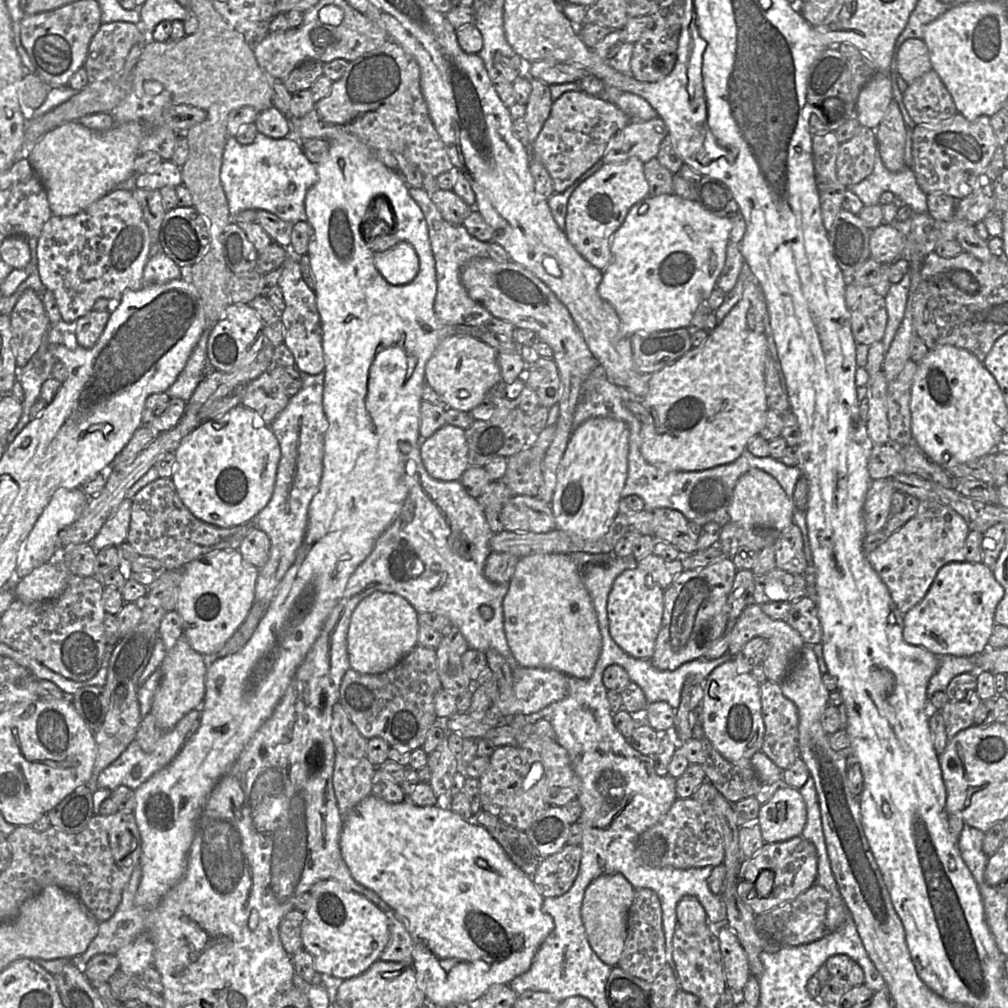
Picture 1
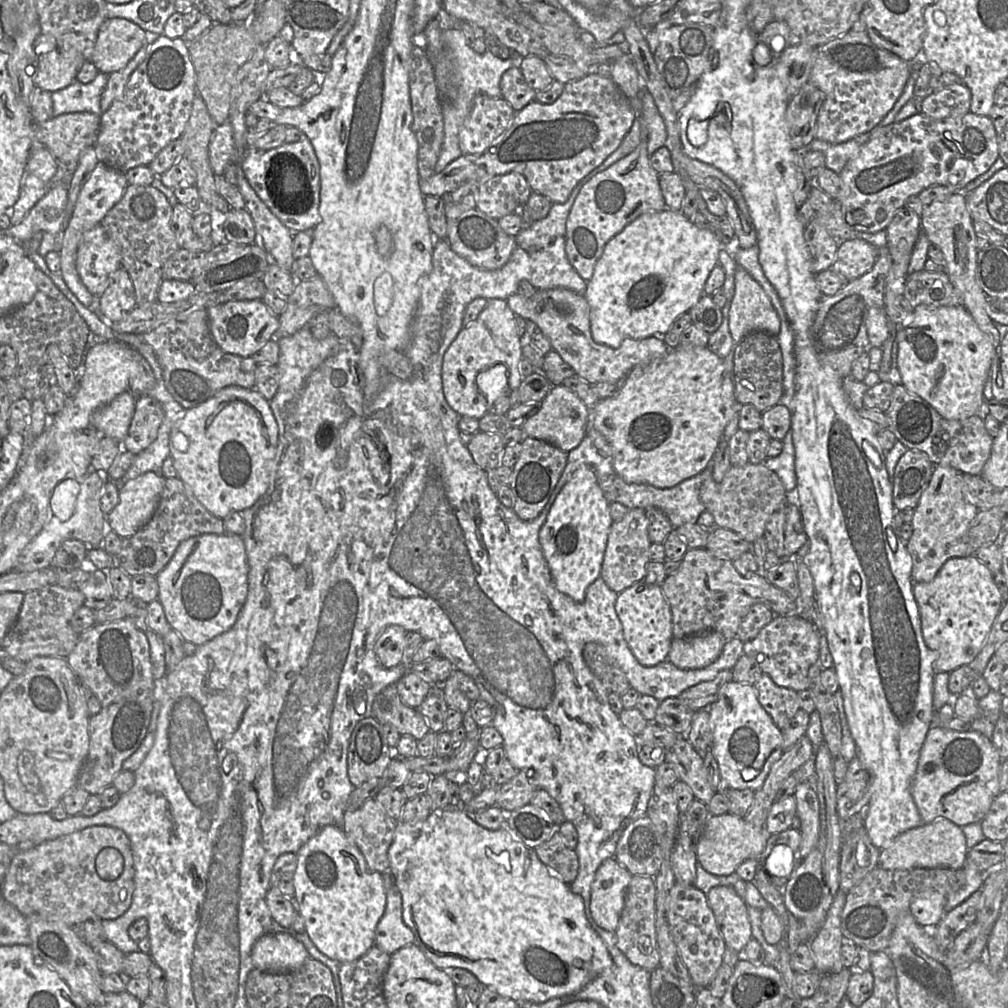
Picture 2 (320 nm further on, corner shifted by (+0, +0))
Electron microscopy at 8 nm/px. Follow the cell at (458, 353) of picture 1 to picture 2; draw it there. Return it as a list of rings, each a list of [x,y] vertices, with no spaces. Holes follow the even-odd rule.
[[[488,299],[477,319],[460,330],[444,353],[441,371],[443,393],[449,406],[460,416],[480,419],[495,403],[489,405],[476,385],[476,377],[483,370],[503,364],[507,368],[507,390],[519,388],[522,382],[519,363],[523,358],[523,342],[517,334],[515,316],[506,300]]]

